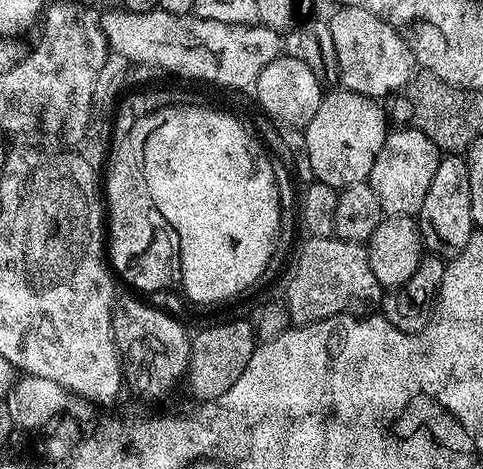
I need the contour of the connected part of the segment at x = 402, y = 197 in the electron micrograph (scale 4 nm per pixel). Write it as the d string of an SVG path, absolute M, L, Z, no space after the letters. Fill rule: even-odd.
M393 127L384 140L382 150L378 150L378 158L374 158L374 170L370 170L367 183L378 194L378 202L384 213L390 216L419 217L422 210L422 202L426 199L426 193L430 191L430 182L434 179L434 173L438 171L438 162L442 158L440 149L422 134L422 130L413 128Z

